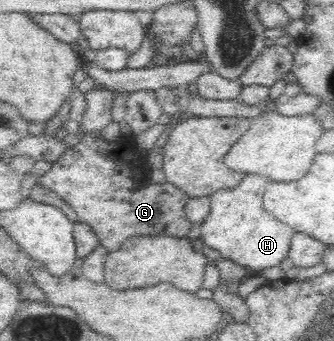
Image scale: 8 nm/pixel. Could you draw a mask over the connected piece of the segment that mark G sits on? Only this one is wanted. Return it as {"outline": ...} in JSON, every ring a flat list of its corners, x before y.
{"outline":[[86,134,52,164,49,171,36,178,37,184,53,191,74,210,80,222,88,224,92,232,98,236,100,244,109,253,118,251,130,236,166,235,184,239,190,233,191,222,186,217,184,206,190,199,181,189,171,183,157,184,150,179,140,179,133,175,130,178,130,167,126,167,126,159,118,159,118,150,110,151,110,141,98,134]]}

